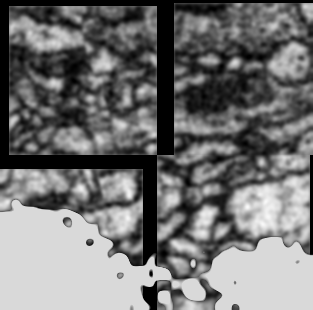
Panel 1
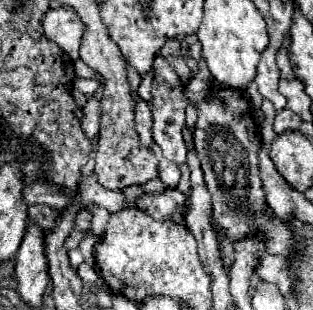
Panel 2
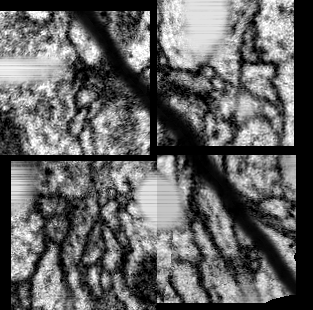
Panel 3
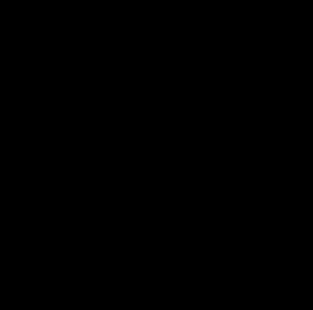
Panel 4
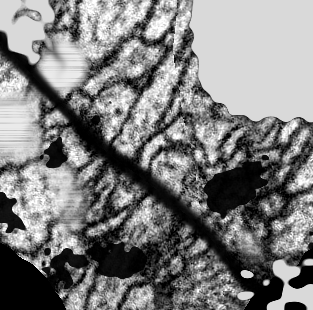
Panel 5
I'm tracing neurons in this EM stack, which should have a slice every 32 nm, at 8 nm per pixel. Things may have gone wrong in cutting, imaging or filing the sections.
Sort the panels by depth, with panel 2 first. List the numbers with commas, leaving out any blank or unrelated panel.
2, 3, 5, 1

